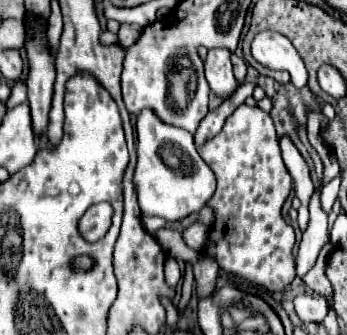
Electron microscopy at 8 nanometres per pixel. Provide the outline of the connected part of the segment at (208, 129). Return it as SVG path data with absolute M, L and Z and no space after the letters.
M244 83L242 87L238 87L238 89L232 93L232 97L228 97L226 101L222 101L220 107L208 111L208 115L200 121L200 125L198 125L196 133L194 133L194 143L196 143L196 147L200 147L206 139L212 139L216 133L220 133L226 117L228 117L240 103L244 103L244 99L246 99L248 95L252 95L254 87L256 87L254 83Z

